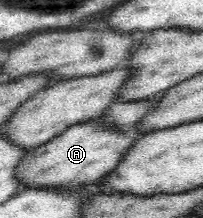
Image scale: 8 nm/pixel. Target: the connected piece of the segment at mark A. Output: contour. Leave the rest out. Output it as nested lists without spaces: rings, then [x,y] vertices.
[[[158,96],[135,101],[116,100],[97,119],[73,124],[60,136],[34,147],[22,160],[17,176],[25,184],[24,188],[80,188],[94,184],[116,169],[136,140],[148,133],[138,129],[138,124],[158,102]]]

